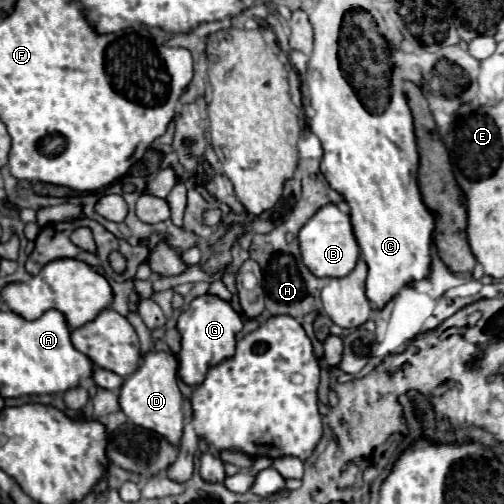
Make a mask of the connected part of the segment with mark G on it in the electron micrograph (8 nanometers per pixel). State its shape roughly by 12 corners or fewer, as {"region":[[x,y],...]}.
{"region":[[212,294],[178,318],[178,376],[202,384],[234,356],[242,316]]}

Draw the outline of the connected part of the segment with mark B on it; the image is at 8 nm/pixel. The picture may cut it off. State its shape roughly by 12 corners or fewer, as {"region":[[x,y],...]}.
{"region":[[328,204],[298,234],[316,278],[342,278],[358,262],[350,216]]}

